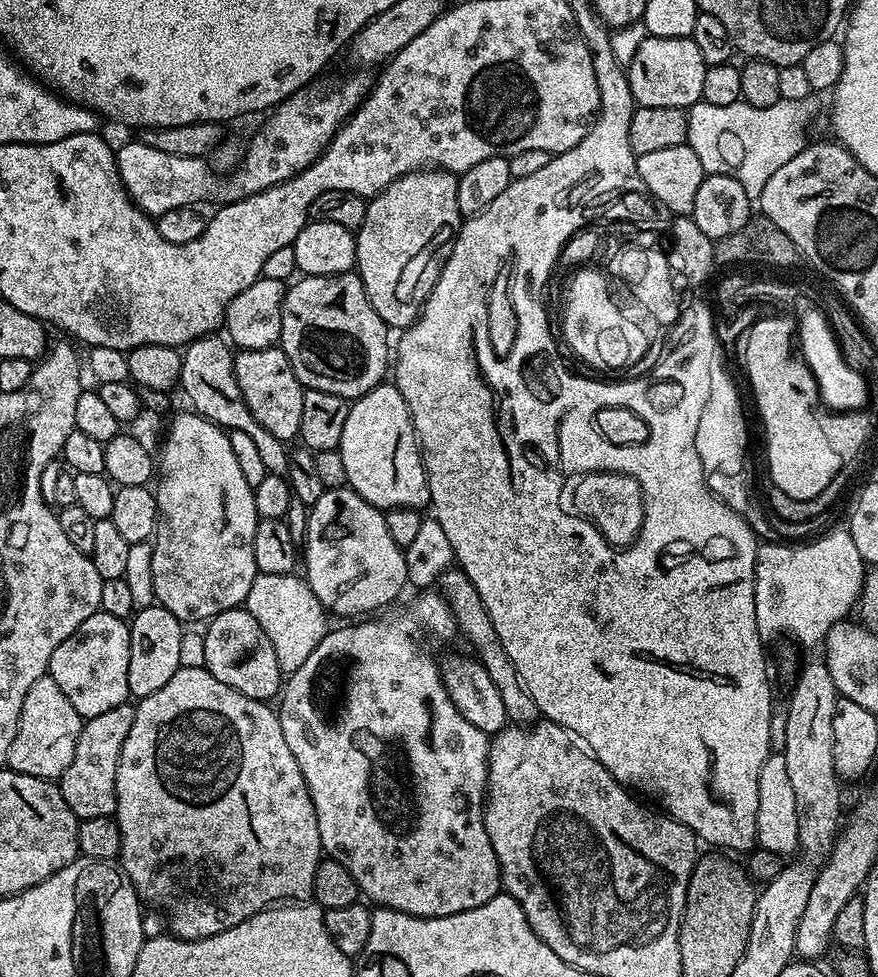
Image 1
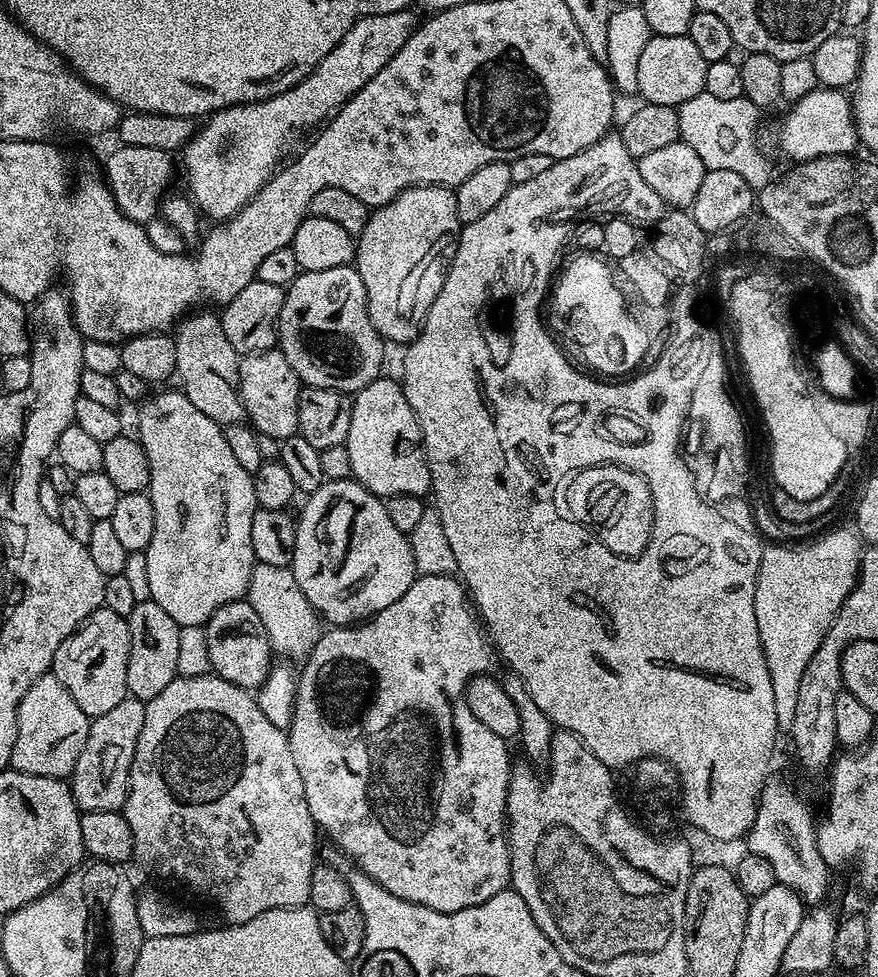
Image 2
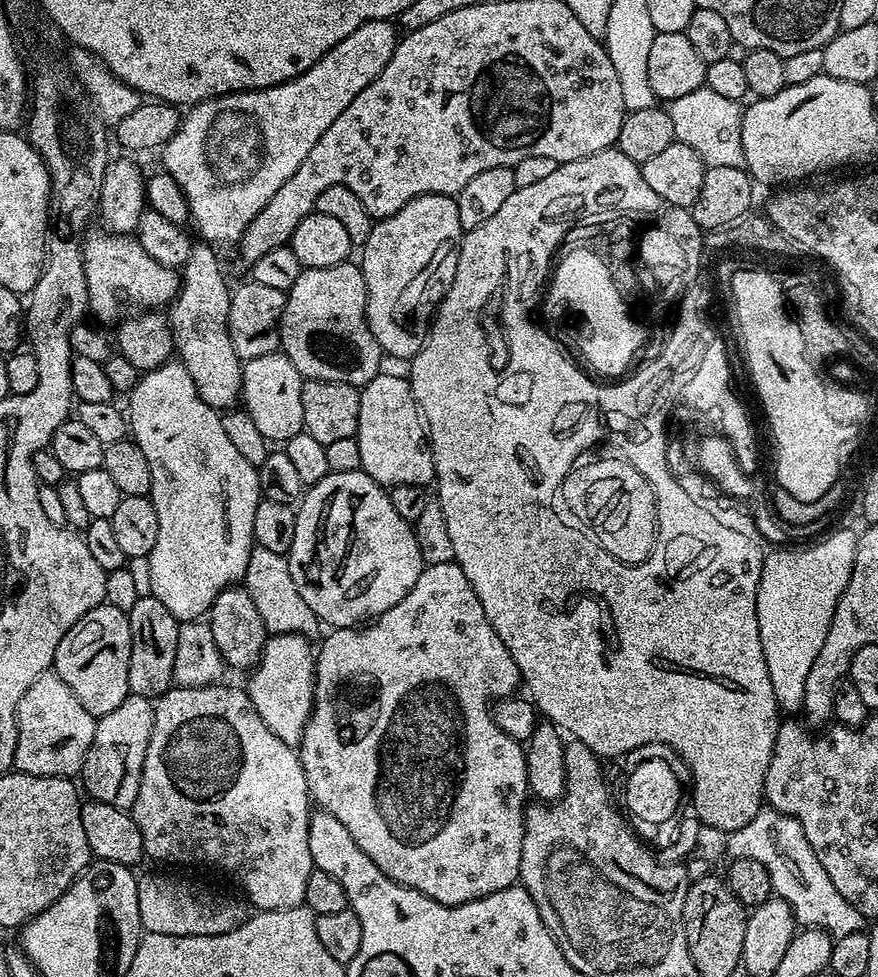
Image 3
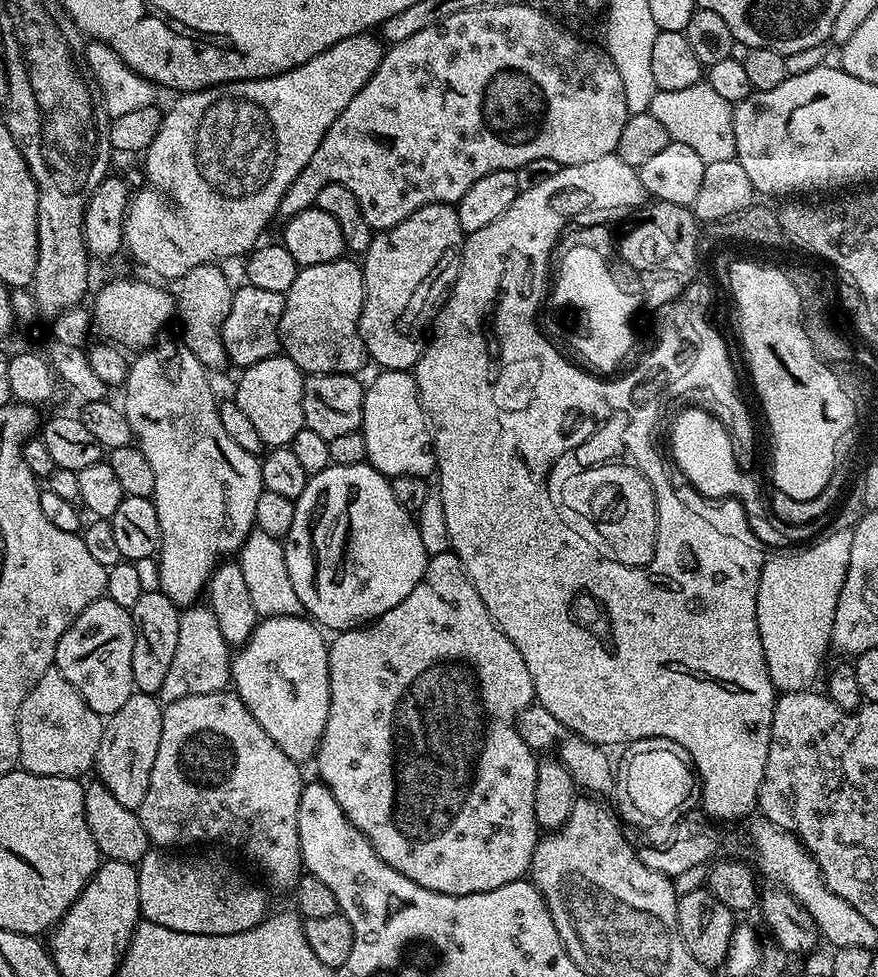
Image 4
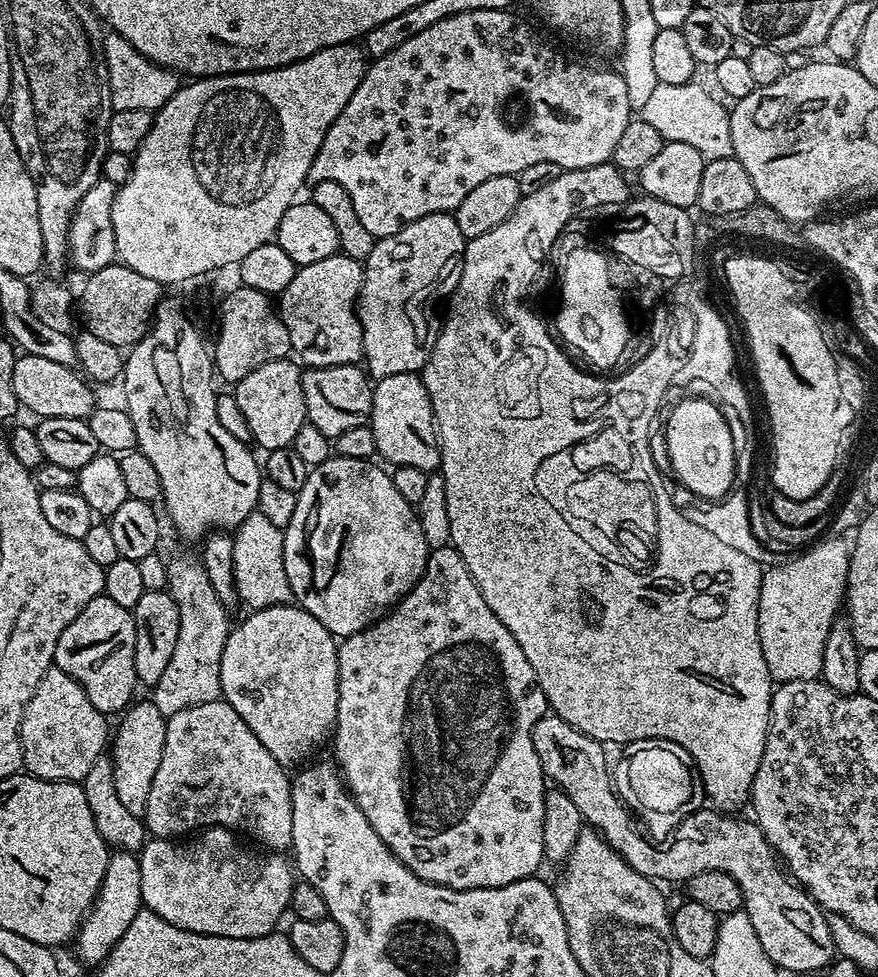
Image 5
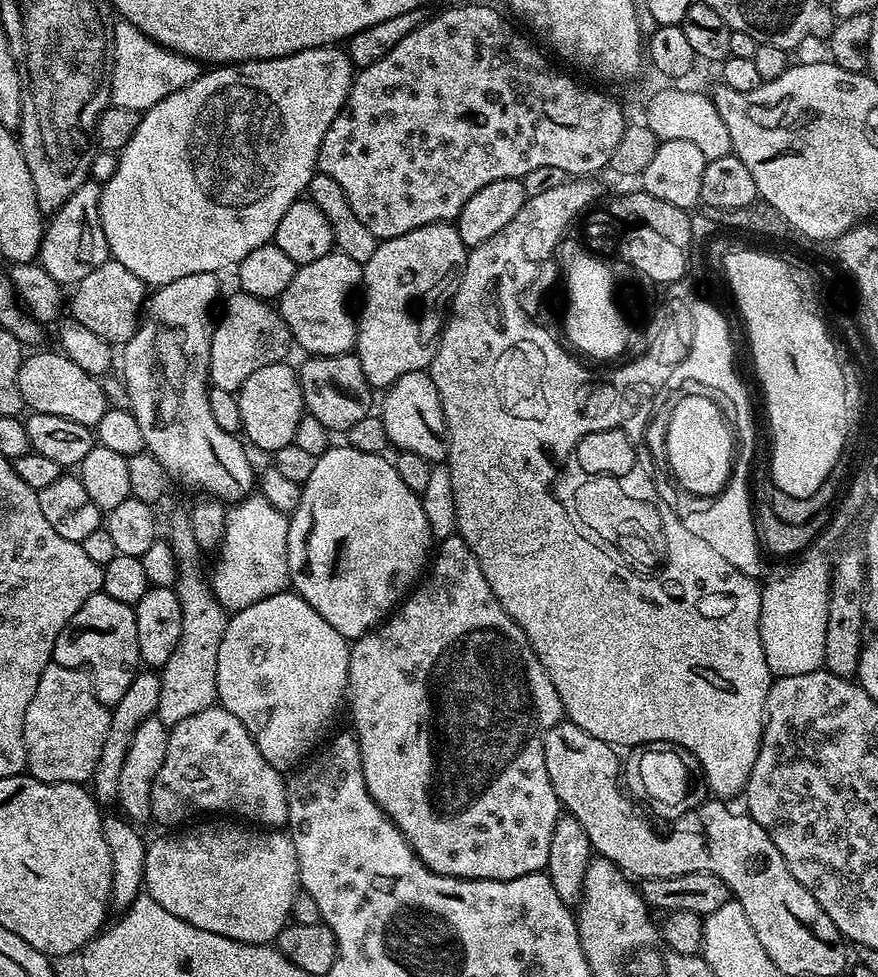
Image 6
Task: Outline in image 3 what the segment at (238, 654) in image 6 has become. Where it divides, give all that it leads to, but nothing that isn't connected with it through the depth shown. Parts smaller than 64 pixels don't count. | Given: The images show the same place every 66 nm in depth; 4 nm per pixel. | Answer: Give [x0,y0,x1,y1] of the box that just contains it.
[246,634,316,746]

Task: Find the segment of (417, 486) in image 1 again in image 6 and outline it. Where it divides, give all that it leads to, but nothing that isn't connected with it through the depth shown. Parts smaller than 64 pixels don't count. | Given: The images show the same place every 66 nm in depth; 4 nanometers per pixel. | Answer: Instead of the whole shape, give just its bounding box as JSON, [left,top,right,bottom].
[378,371,448,462]

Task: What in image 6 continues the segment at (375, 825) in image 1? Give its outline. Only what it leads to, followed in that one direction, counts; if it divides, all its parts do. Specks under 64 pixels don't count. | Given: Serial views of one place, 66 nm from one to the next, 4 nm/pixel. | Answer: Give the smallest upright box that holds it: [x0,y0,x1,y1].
[346,534,564,880]

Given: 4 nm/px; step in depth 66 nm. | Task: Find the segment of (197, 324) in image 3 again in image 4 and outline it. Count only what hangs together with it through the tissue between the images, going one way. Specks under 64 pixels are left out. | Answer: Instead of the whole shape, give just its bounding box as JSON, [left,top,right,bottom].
[176,263,234,371]

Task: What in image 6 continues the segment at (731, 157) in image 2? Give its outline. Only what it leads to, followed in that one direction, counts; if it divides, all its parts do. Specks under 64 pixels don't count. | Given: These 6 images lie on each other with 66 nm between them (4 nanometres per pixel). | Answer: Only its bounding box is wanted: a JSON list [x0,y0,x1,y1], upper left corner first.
[642,86,732,160]

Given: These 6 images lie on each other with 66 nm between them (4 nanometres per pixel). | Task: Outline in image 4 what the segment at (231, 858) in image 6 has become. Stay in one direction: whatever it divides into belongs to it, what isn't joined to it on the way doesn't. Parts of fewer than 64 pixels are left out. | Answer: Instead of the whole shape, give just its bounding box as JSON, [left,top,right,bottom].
[136,850,270,936]

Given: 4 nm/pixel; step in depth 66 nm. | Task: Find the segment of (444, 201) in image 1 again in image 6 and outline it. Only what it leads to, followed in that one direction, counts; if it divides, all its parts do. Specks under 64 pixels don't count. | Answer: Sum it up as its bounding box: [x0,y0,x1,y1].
[354,222,469,390]

